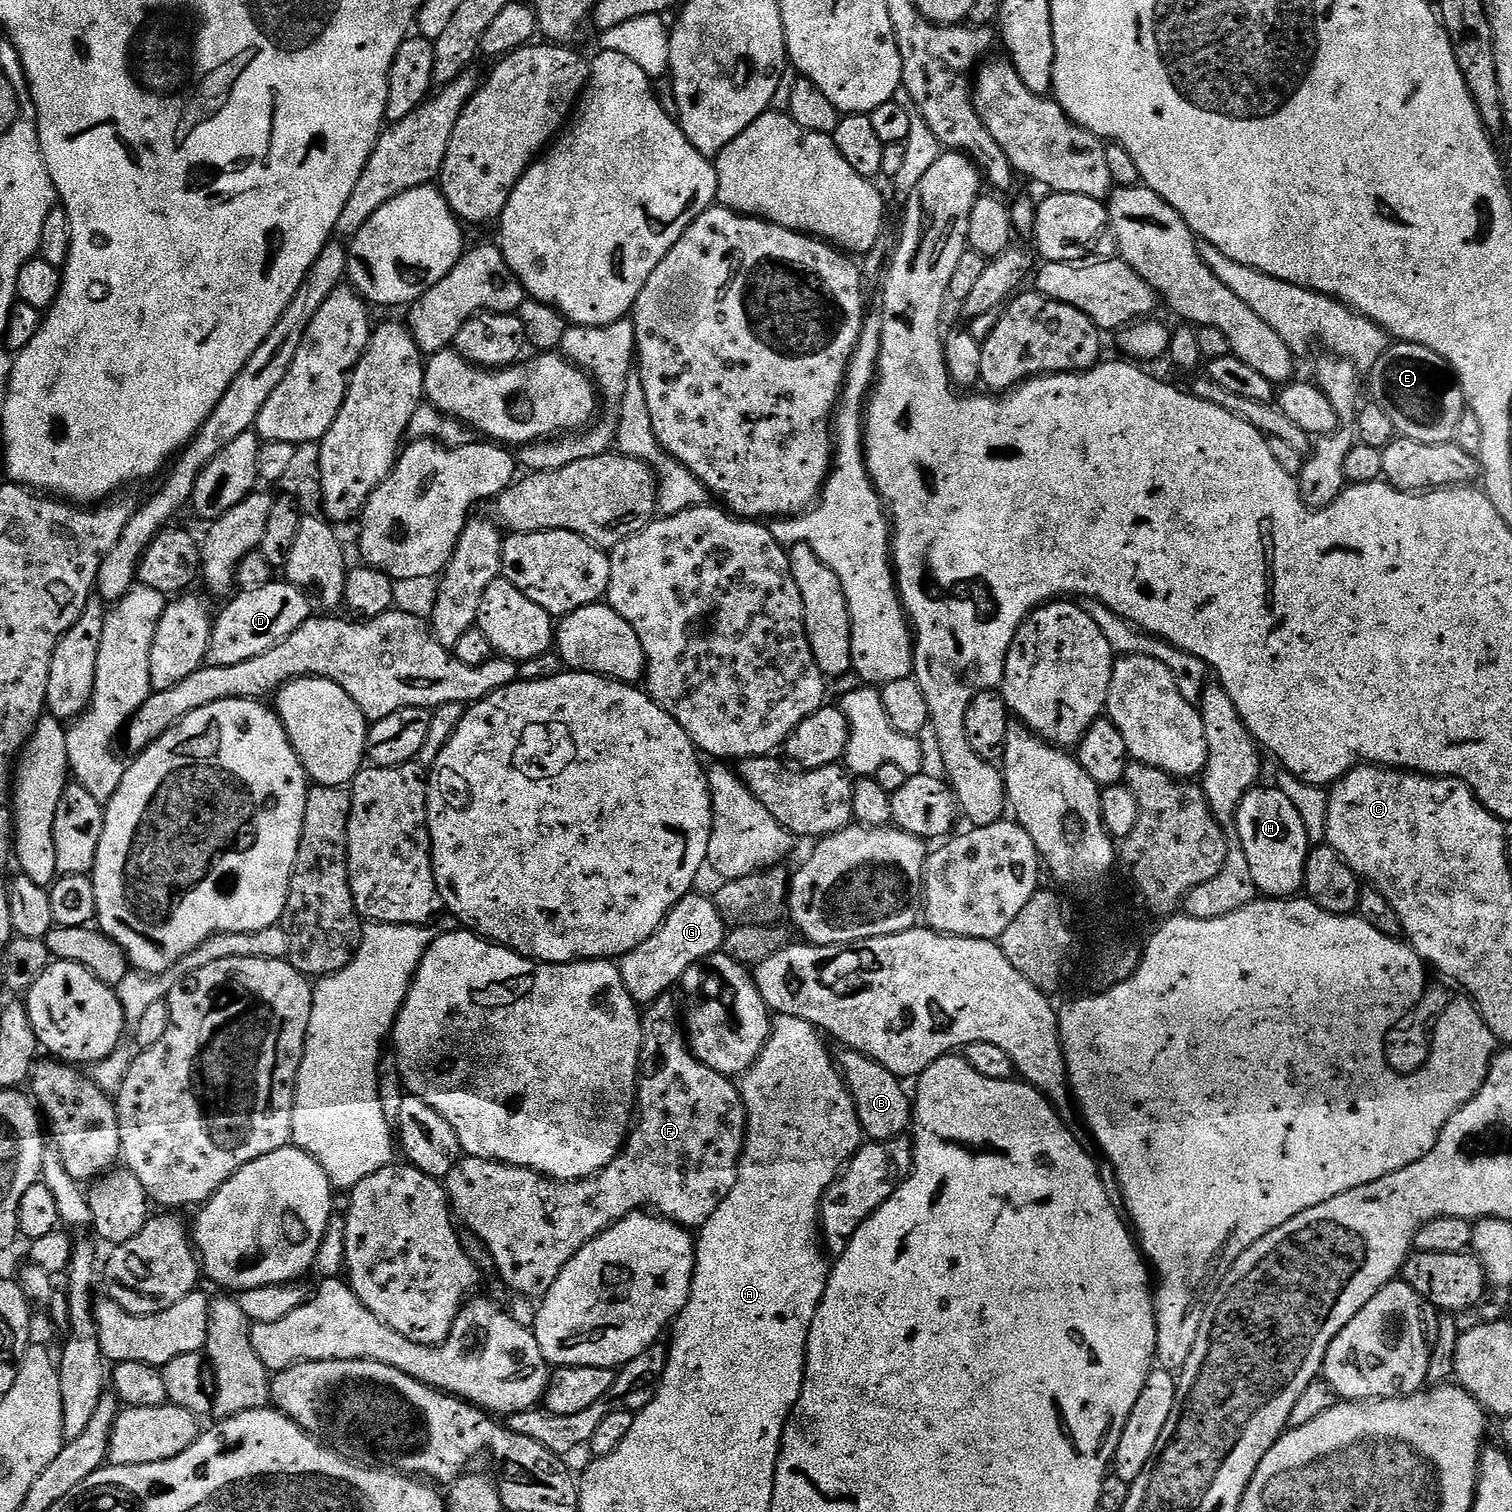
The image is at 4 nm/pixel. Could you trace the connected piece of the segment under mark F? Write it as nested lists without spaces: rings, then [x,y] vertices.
[[[672,994],[659,996],[653,1004],[647,1005],[643,1009],[640,1078],[636,1085],[636,1112],[638,1115],[629,1131],[624,1148],[616,1155],[614,1162],[610,1162],[610,1166],[606,1166],[595,1176],[587,1176],[584,1180],[562,1181],[549,1180],[541,1176],[539,1172],[529,1168],[519,1168],[513,1164],[500,1164],[497,1160],[483,1160],[477,1156],[464,1156],[454,1166],[454,1170],[450,1170],[450,1174],[446,1178],[446,1191],[448,1203],[455,1219],[461,1225],[464,1223],[488,1247],[488,1252],[492,1255],[492,1260],[496,1263],[501,1278],[521,1297],[543,1298],[550,1290],[550,1286],[554,1286],[554,1282],[560,1271],[566,1266],[566,1262],[570,1262],[570,1258],[574,1258],[574,1254],[578,1254],[578,1250],[582,1250],[584,1244],[589,1244],[594,1237],[606,1231],[611,1224],[618,1223],[632,1212],[651,1210],[666,1220],[673,1220],[674,1223],[681,1224],[683,1228],[699,1230],[704,1227],[705,1222],[710,1218],[710,1214],[714,1214],[714,1210],[718,1210],[718,1206],[722,1206],[726,1194],[730,1194],[730,1190],[734,1190],[734,1182],[738,1178],[740,1155],[744,1152],[748,1126],[748,1117],[744,1114],[744,1096],[741,1089],[729,1077],[718,1074],[714,1070],[710,1070],[710,1066],[698,1062],[698,1058],[688,1046],[688,1038],[685,1029],[682,1027],[681,1001],[679,999],[676,1001],[674,997],[675,995]]]

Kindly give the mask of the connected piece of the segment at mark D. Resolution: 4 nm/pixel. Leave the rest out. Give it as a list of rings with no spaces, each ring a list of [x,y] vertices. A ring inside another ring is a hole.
[[[273,582],[259,590],[237,591],[228,602],[214,616],[207,658],[207,663],[214,666],[238,666],[238,662],[247,662],[249,658],[258,658],[258,654],[266,654],[266,650],[274,650],[274,646],[290,638],[314,612],[304,589],[287,582]]]

